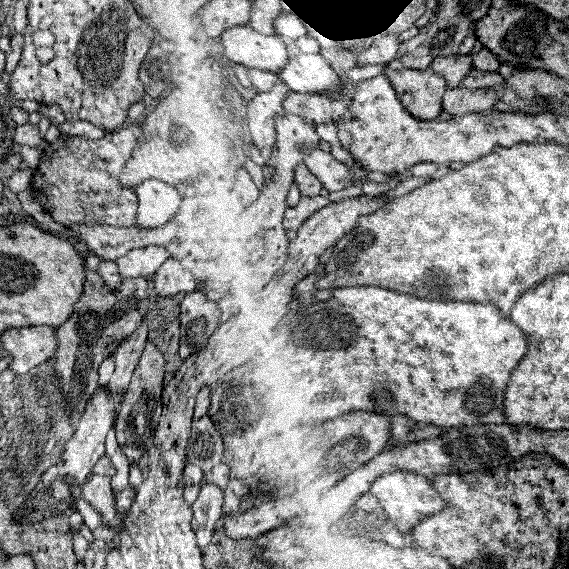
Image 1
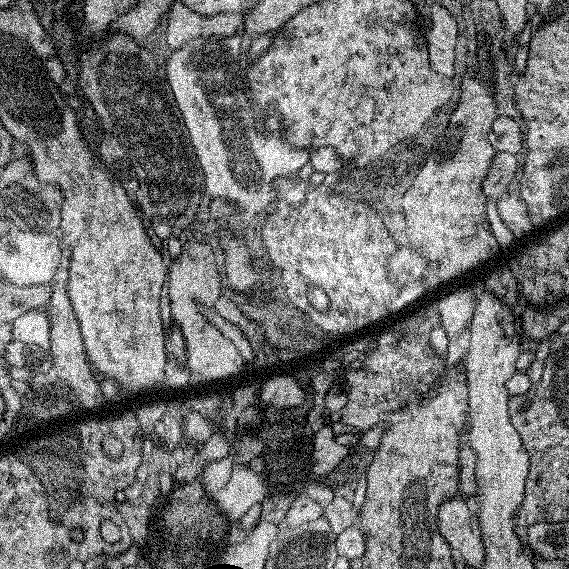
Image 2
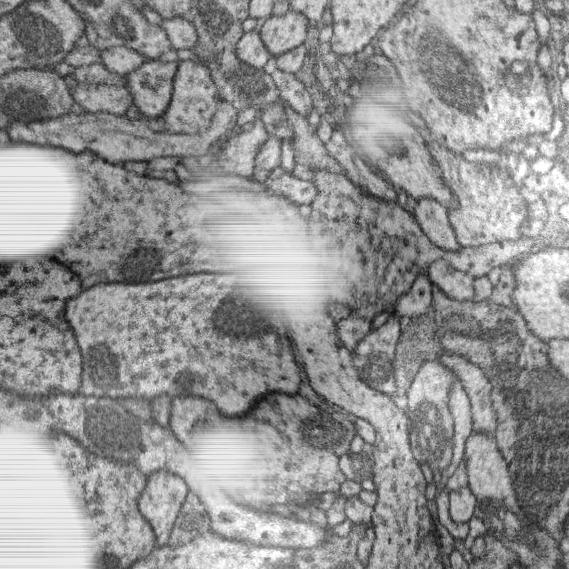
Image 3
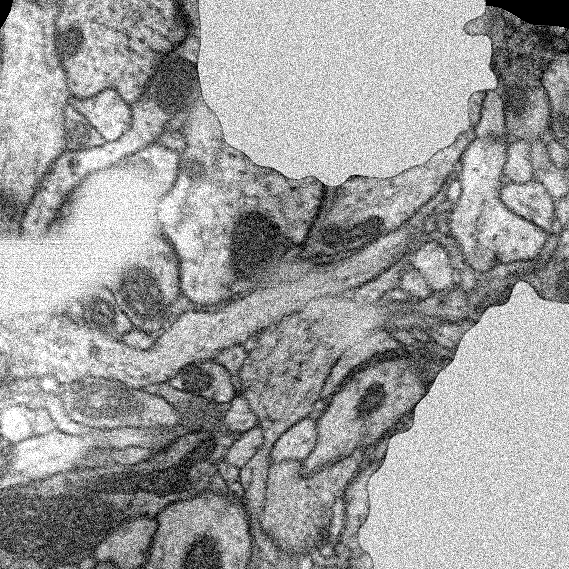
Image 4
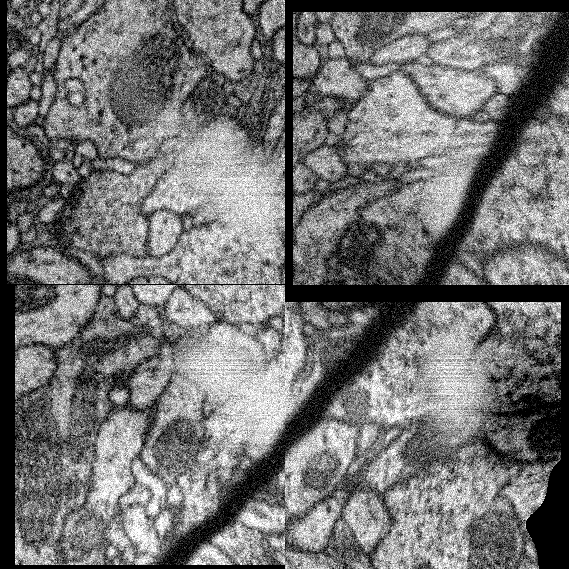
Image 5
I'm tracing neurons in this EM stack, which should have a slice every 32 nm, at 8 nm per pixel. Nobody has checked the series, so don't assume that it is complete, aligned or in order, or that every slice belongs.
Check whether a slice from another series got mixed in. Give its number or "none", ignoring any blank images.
2

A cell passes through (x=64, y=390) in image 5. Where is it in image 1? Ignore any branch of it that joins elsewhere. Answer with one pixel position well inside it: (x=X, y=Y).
(x=25, y=435)

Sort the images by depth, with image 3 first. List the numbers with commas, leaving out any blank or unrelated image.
3, 4, 1, 5

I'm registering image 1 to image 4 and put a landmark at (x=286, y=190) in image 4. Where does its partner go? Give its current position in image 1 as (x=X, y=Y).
(x=389, y=322)

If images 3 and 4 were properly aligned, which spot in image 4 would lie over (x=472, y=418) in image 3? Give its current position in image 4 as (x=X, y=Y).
(x=100, y=448)

